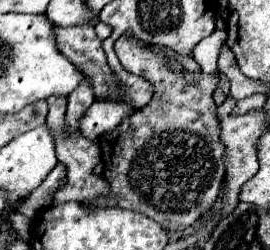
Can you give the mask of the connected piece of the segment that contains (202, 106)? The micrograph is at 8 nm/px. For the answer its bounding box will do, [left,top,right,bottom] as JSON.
[88,36,226,232]

